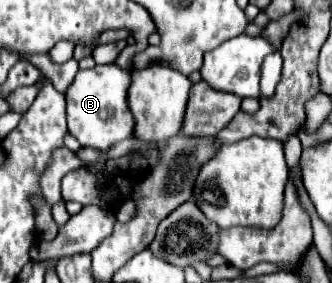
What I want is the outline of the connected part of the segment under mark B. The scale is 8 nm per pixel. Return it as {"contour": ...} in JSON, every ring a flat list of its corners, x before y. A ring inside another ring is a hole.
{"contour":[[117,64,79,70,73,84,67,90,69,134,75,136,81,146,95,148,99,152,109,152,117,142,131,138,135,132,135,118,127,104,129,86,131,86,131,72]]}

